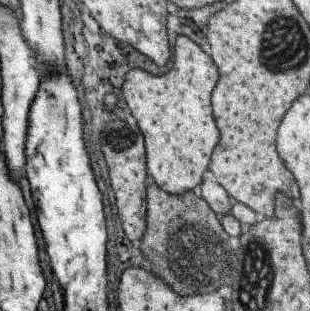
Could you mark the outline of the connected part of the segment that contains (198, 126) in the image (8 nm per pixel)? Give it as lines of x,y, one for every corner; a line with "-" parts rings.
177,36
168,69
159,76
131,68
121,94
144,138
148,180
163,192
179,196
201,184
209,154
217,144
217,128
209,110
209,94
218,79
212,58
189,38

